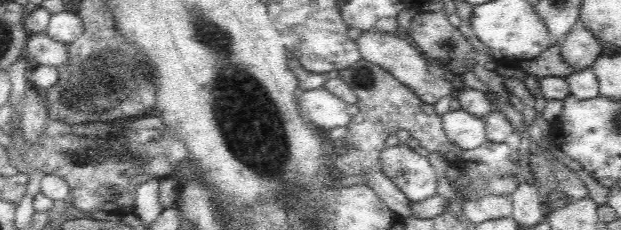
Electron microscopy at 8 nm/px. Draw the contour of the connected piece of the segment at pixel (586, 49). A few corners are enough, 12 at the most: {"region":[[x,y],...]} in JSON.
{"region":[[578,25],[559,43],[562,61],[577,72],[601,56],[601,43]]}

